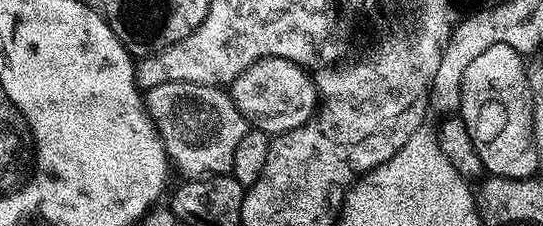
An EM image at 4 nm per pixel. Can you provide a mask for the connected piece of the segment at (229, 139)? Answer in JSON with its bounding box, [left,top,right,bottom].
[146,82,250,178]

